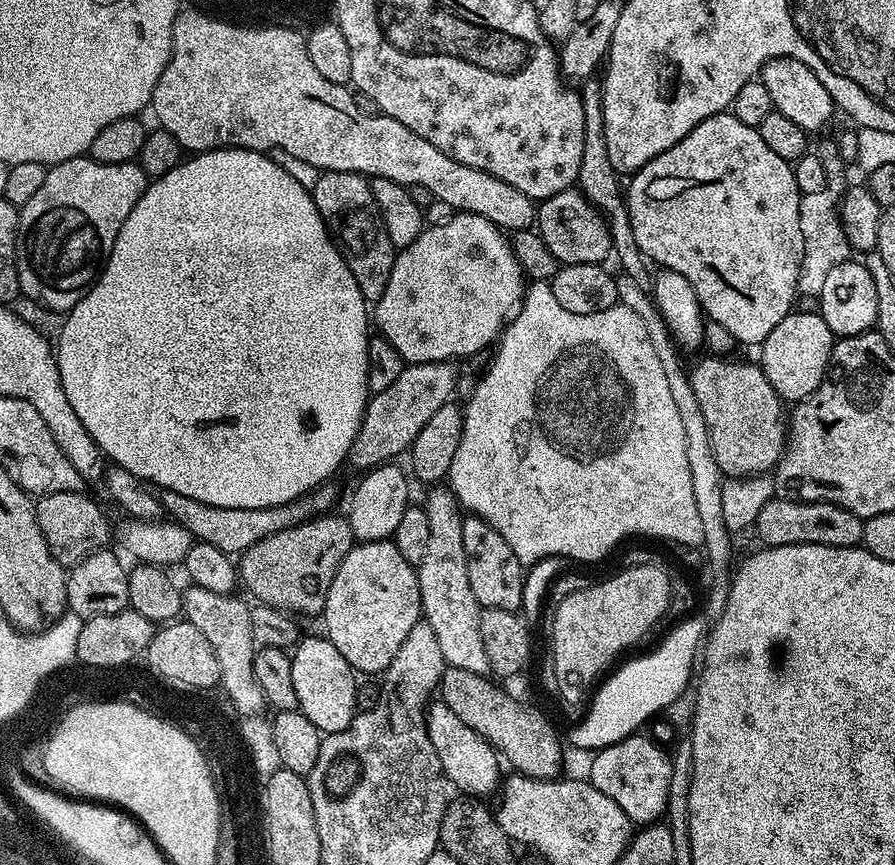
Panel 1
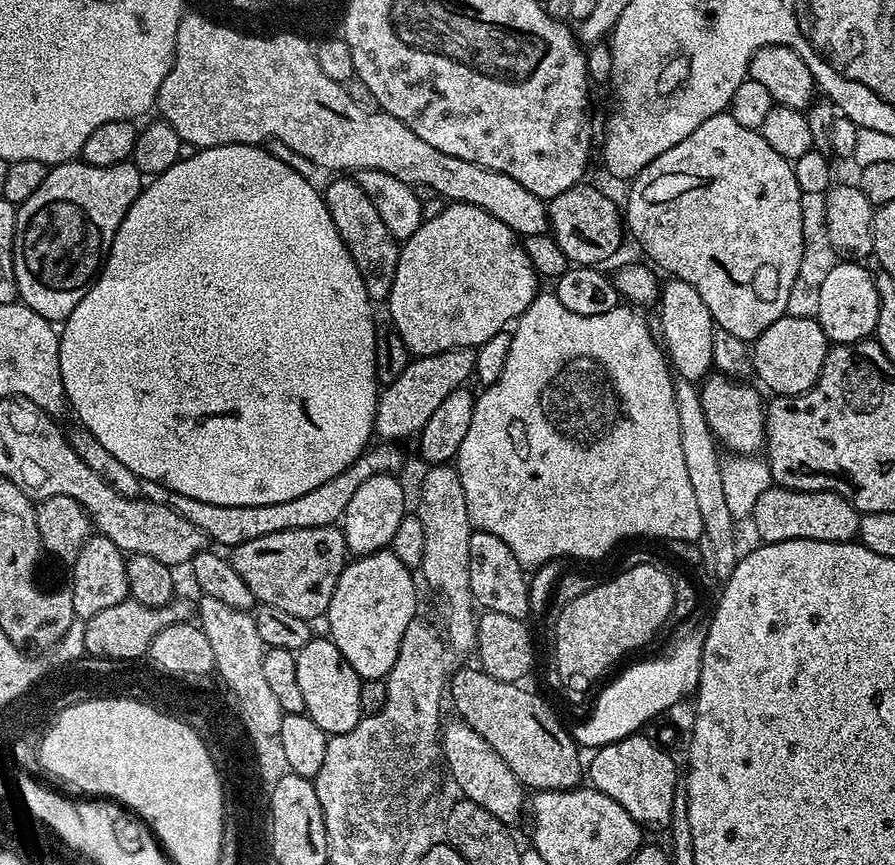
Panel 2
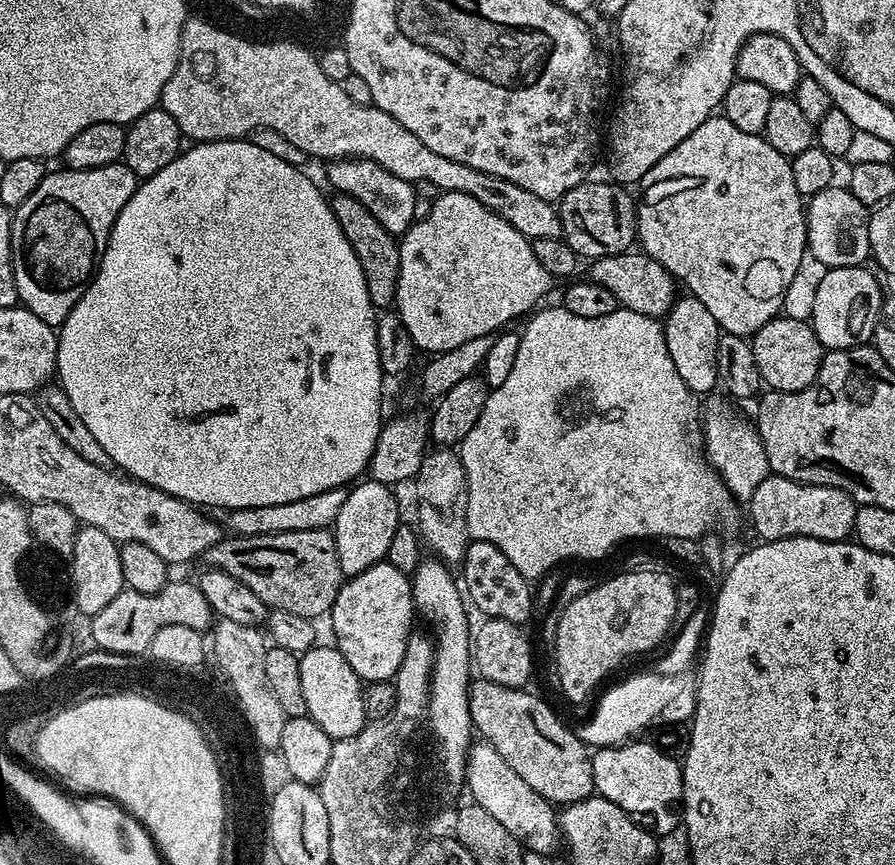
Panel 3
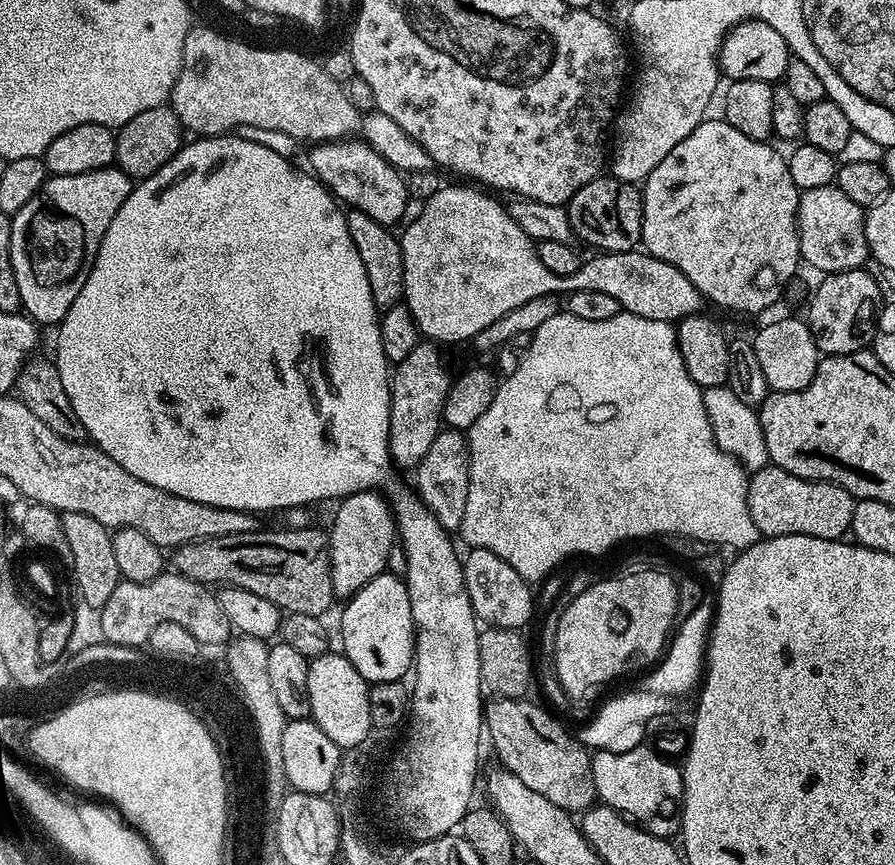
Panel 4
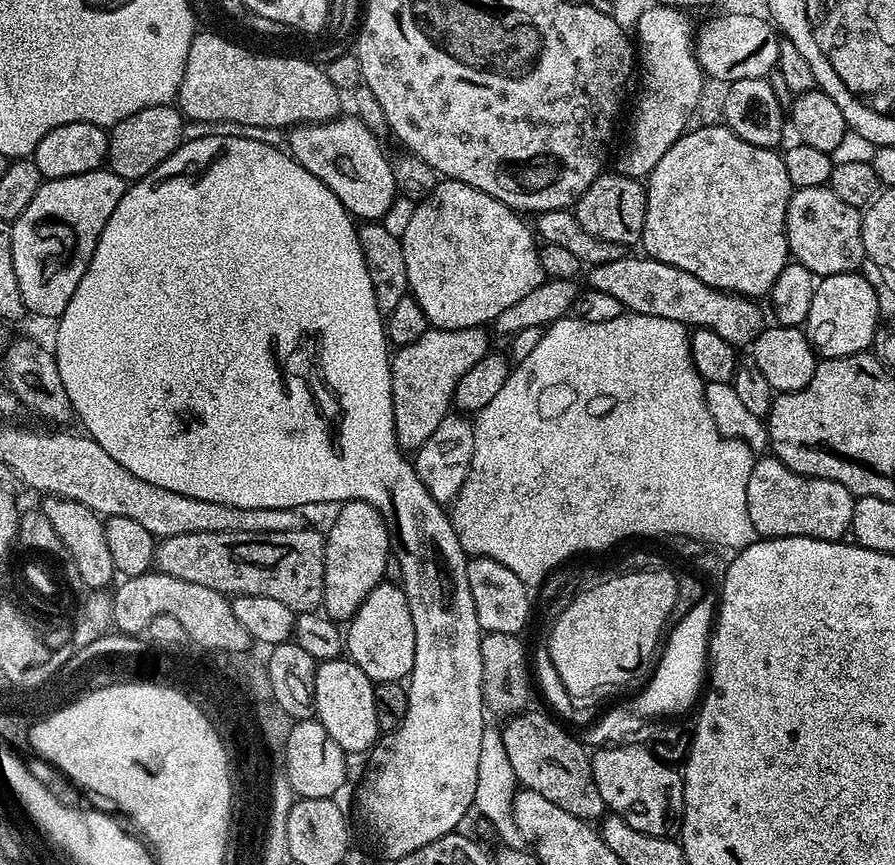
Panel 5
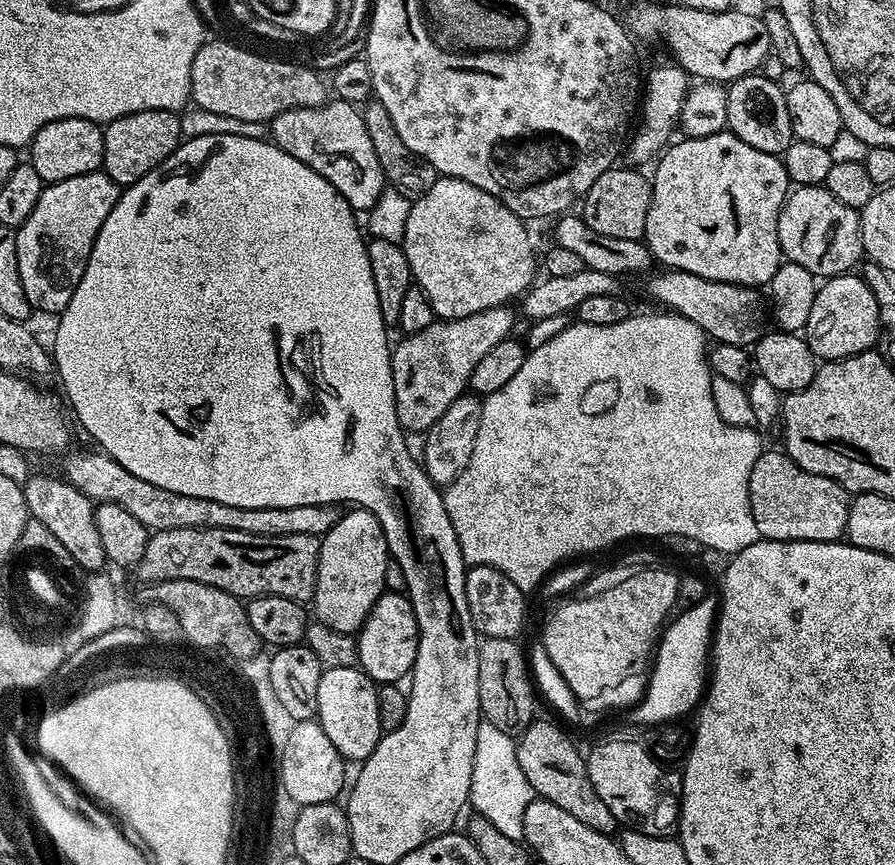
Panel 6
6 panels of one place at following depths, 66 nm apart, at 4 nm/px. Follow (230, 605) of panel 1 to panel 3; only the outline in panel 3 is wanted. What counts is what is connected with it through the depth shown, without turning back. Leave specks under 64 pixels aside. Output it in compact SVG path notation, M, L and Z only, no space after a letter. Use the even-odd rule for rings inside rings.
M219 617L210 629L211 655L228 670L241 719L249 728L253 741L261 745L263 751L277 751L288 717L279 705L278 698L271 693L270 682L267 681L267 649L267 639L257 627L239 625L238 622Z

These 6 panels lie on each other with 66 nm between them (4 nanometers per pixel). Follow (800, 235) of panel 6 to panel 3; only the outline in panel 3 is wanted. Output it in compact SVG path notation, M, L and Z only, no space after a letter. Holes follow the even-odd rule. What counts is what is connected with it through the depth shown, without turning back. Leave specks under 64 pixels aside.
M831 186L822 189L806 200L808 218L808 252L830 268L858 268L869 259L870 230L868 229L869 205L858 202L847 187Z

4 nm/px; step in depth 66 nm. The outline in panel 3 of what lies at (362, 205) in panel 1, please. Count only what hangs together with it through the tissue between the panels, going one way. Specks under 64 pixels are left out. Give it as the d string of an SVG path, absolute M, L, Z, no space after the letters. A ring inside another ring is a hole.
M336 194L331 197L330 203L334 210L334 218L338 218L338 226L342 226L342 234L346 234L346 242L350 242L350 250L362 262L362 274L366 274L366 290L370 294L372 307L377 310L388 310L396 303L396 291L398 290L398 270L400 269L400 245L397 237L391 236L358 202L358 198L350 198L343 194Z

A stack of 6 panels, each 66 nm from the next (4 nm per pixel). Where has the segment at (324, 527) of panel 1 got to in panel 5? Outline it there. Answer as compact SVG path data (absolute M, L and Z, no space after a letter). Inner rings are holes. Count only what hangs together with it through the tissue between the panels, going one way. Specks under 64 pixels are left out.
M311 526L278 534L174 534L163 537L157 543L155 567L170 574L170 578L182 578L182 582L198 582L198 586L218 590L229 598L242 594L266 594L266 598L275 598L285 606L290 606L294 613L314 612L324 603L324 538L323 531L315 532Z

